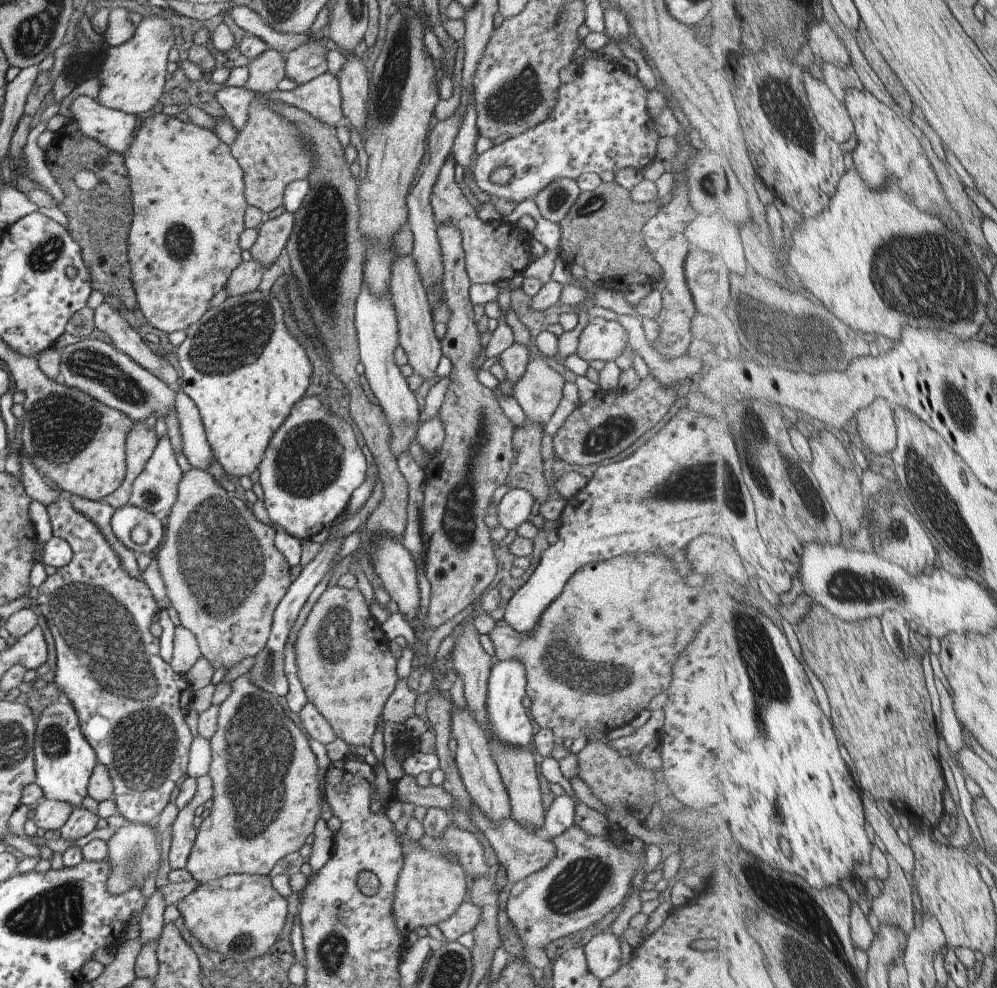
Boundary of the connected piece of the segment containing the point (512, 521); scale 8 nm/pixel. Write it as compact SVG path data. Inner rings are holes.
M509 489L496 506L498 524L507 531L516 530L530 518L533 501L532 495L525 490Z

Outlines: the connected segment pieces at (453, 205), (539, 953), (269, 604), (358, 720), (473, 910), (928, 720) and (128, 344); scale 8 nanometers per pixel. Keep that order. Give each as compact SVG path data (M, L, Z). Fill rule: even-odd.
M450 153L437 172L429 196L432 216L437 224L452 223L460 231L464 251L464 268L471 284L492 284L496 280L515 277L530 263L529 235L504 222L481 222L454 180L455 159Z
M572 825L550 838L554 847L551 861L512 885L505 911L519 944L525 947L523 957L531 967L543 971L549 964L542 949L545 944L593 926L630 892L633 876L644 866L646 859L643 851L633 855L621 850L625 836L616 835L615 839L591 836Z
M203 469L182 472L177 491L175 503L162 521L164 532L153 557L165 582L167 605L177 613L180 626L195 636L200 657L213 671L224 668L227 672L266 646L274 611L291 585L290 567L275 549L276 531L255 520L252 510L232 492L224 491Z
M329 586L317 598L305 623L299 630L295 644L295 662L298 678L307 701L312 702L317 712L327 721L336 738L347 745L369 747L375 732L375 723L396 684L396 660L389 652L388 639L370 616L365 602L356 587L350 590Z
M470 901L461 902L446 920L436 924L447 941L455 941L463 933L472 931L480 920L480 909Z
M814 602L809 614L798 624L791 624L799 643L801 656L821 683L826 694L835 732L850 756L860 788L876 801L887 800L895 809L910 819L910 825L935 831L944 816L943 790L945 778L939 764L939 735L933 714L933 704L927 684L917 676L925 676L921 660L913 654L907 660L895 656L887 642L879 617L847 622Z
M105 303L99 304L95 308L93 316L95 332L107 334L111 339L111 344L118 351L130 357L138 366L166 386L173 386L179 377L173 366L161 355L158 355L150 344L141 340L118 312L119 306L111 307Z

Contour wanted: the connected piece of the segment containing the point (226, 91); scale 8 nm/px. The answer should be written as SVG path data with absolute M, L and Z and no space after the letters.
M223 87L215 91L212 101L215 101L225 112L229 124L239 131L247 120L247 108L251 100L257 98L255 92L244 87Z

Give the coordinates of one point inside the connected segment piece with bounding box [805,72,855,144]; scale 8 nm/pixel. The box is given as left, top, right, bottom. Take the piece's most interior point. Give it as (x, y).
(832, 116)

